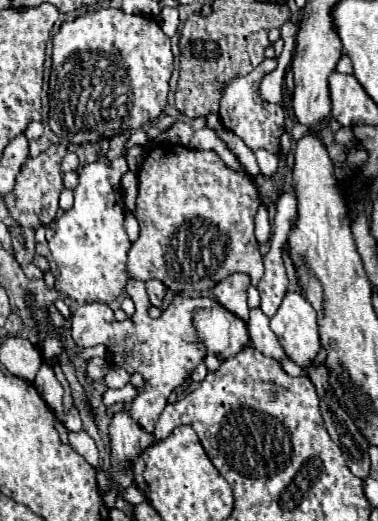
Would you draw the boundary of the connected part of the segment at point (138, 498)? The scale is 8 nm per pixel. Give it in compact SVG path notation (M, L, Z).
M128 486L128 488L122 492L122 498L124 498L126 502L130 502L130 504L140 504L140 502L146 500L146 496L144 496L136 486Z

